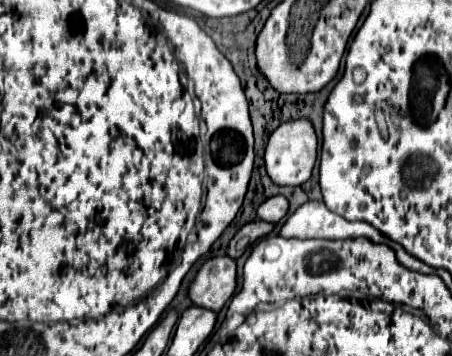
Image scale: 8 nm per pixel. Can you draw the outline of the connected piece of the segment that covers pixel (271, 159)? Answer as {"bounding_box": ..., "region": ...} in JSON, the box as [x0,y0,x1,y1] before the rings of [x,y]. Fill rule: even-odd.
{"bounding_box":[264,119,316,185],"region":[[[296,119],[296,121],[288,121],[282,123],[278,129],[274,129],[274,133],[270,135],[268,143],[266,143],[266,155],[264,155],[264,163],[266,163],[266,171],[268,177],[276,183],[276,185],[302,185],[310,179],[314,163],[316,163],[316,133],[314,127],[308,119]]]}

